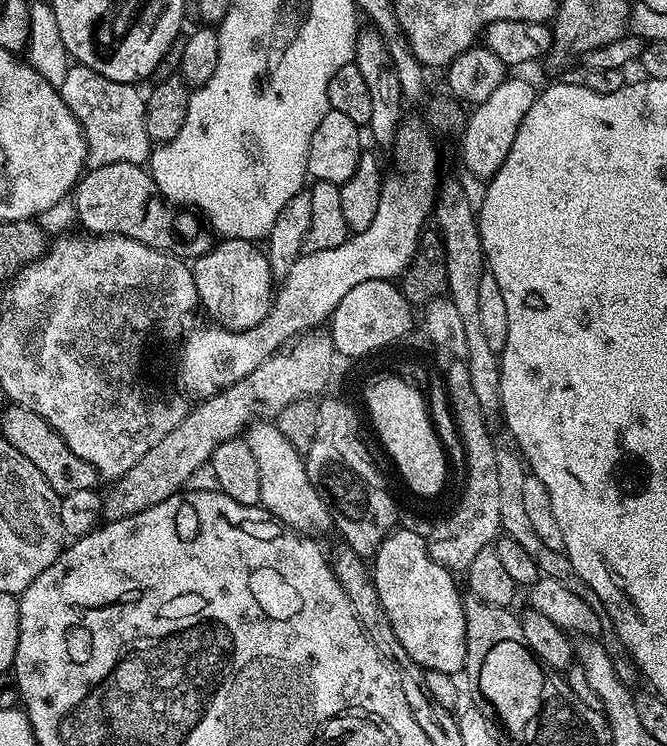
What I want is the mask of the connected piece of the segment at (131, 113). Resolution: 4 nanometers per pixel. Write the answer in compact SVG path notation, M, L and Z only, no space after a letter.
M73 63L66 74L66 82L58 90L62 102L78 118L88 143L88 168L110 166L110 162L130 162L141 166L149 163L154 147L146 134L144 117L145 97L135 84L110 82L84 64Z

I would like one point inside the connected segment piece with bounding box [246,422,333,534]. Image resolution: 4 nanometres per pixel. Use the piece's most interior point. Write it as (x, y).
(288, 495)

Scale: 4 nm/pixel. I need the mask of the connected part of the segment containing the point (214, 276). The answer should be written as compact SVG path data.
M221 239L212 251L195 257L190 264L200 308L213 316L215 323L232 332L245 332L268 317L274 303L274 277L265 249L250 240Z

